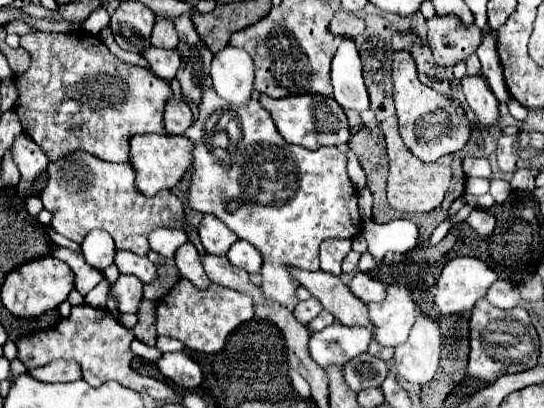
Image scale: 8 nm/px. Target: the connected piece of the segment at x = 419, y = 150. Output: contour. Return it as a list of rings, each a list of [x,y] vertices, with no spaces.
[[[405,50],[393,54],[393,102],[399,118],[399,132],[405,146],[423,162],[435,162],[445,154],[461,150],[469,136],[471,126],[459,102],[441,96],[417,78],[413,56]]]

